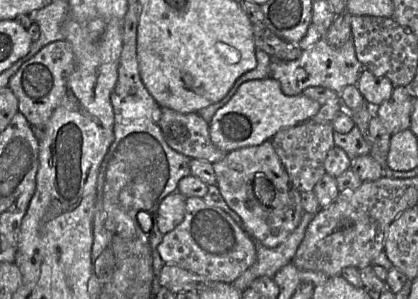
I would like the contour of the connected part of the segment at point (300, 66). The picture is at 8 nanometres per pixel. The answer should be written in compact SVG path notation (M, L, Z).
M310 23L303 39L295 45L302 50L298 59L286 61L272 58L270 62L270 76L280 82L281 90L287 96L298 95L309 87L321 86L336 92L340 97L344 87L357 84L364 70L357 59L352 36L342 46L333 47L317 27Z

